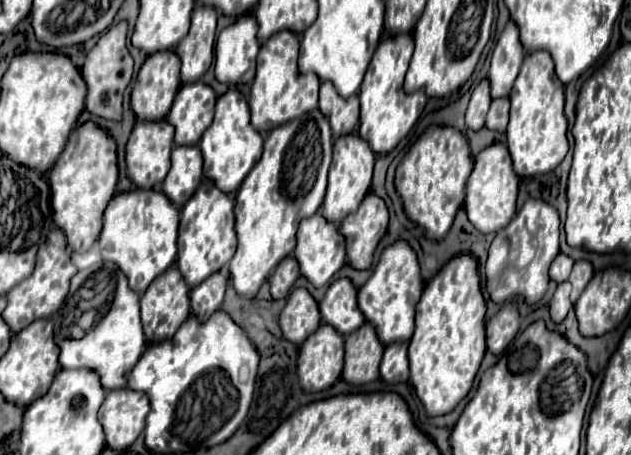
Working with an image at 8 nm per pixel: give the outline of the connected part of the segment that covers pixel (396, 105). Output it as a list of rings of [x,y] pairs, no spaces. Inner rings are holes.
[[[384,34],[384,38],[380,40],[380,46],[376,48],[376,54],[372,56],[372,62],[368,64],[368,70],[364,74],[364,80],[360,84],[360,126],[358,126],[358,134],[372,146],[372,150],[376,150],[376,154],[386,154],[390,150],[396,148],[396,144],[410,132],[410,128],[416,124],[420,112],[426,106],[426,94],[422,90],[416,90],[416,94],[406,94],[402,84],[404,84],[404,74],[408,70],[410,58],[414,52],[414,42],[410,34]]]

